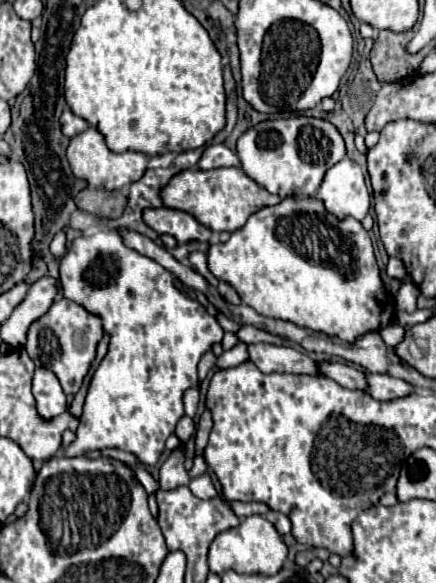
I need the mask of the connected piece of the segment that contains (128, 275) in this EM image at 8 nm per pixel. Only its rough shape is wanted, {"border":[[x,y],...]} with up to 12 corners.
{"border":[[116,231],[62,295],[102,321],[66,455],[156,465],[222,327]]}

